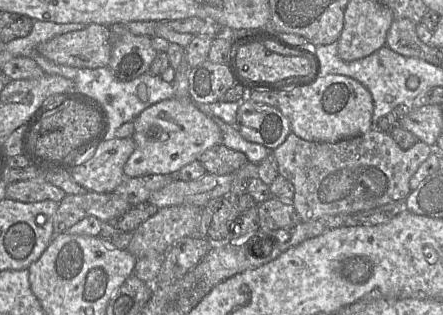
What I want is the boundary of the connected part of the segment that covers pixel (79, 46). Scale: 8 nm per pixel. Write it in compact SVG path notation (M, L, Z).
M95 23L87 25L83 30L55 36L37 47L38 53L56 64L89 69L108 67L111 49L112 31L108 26Z

